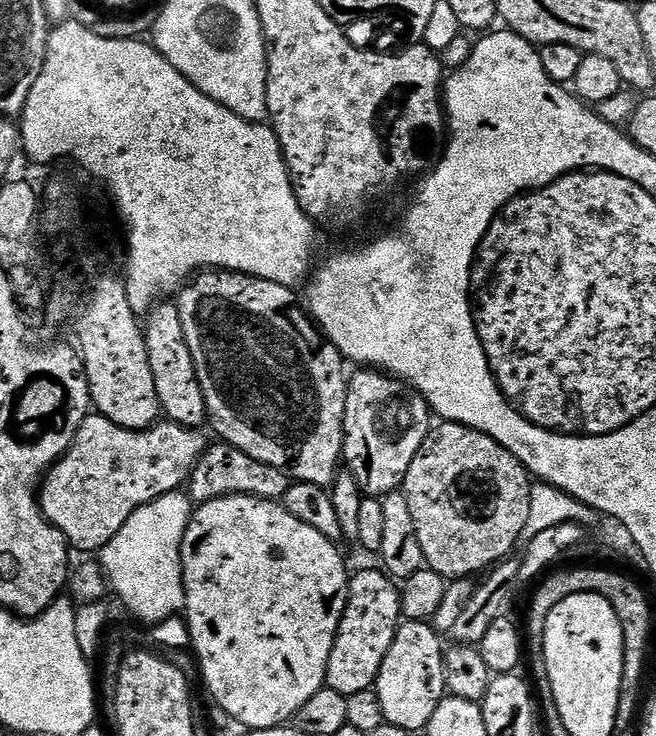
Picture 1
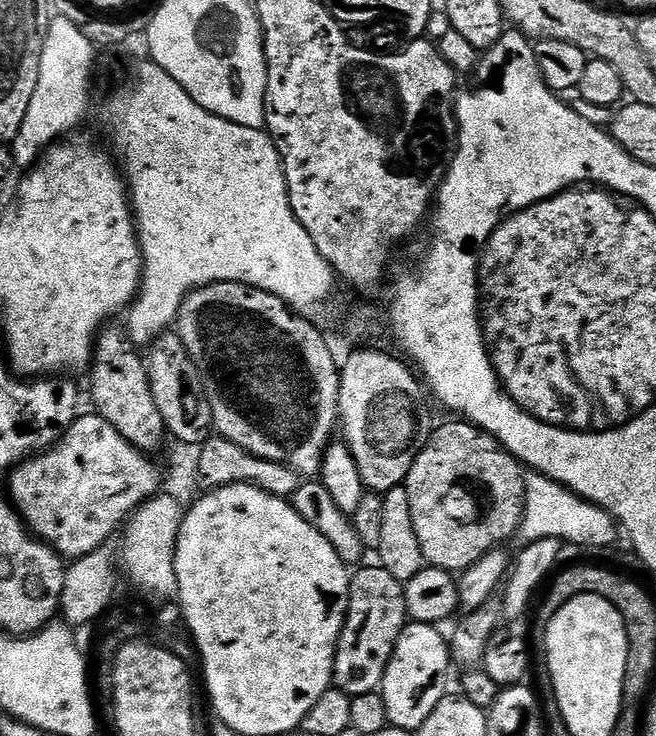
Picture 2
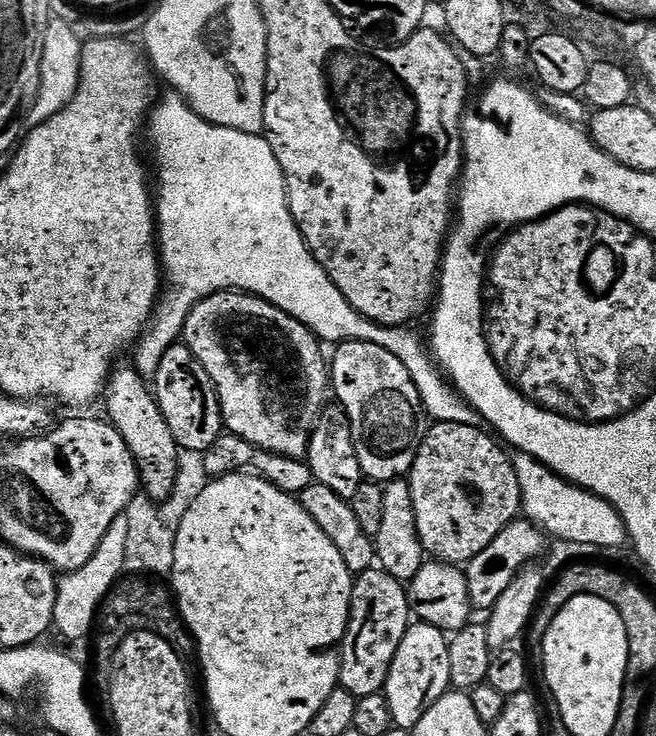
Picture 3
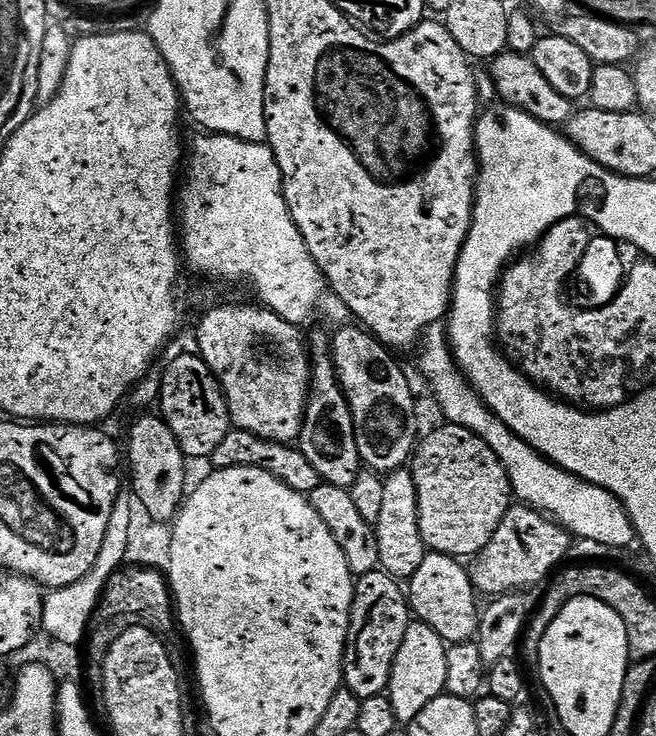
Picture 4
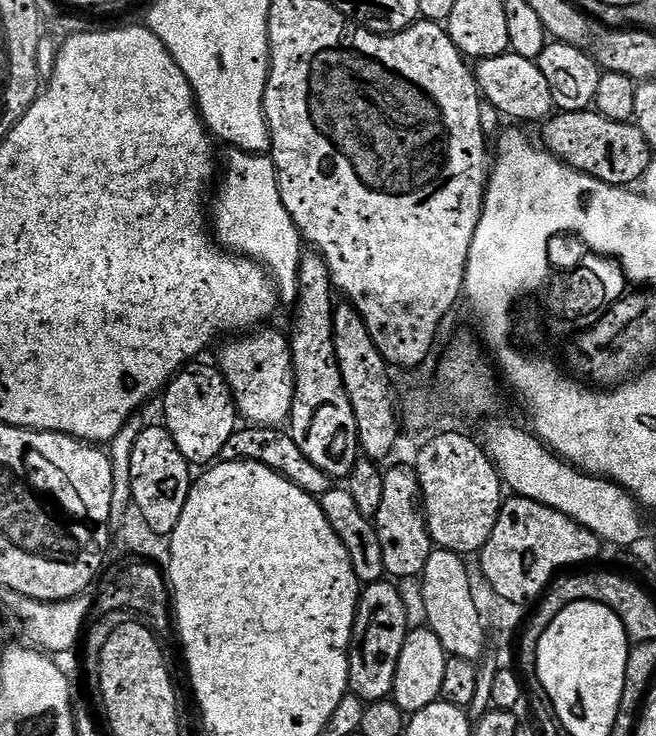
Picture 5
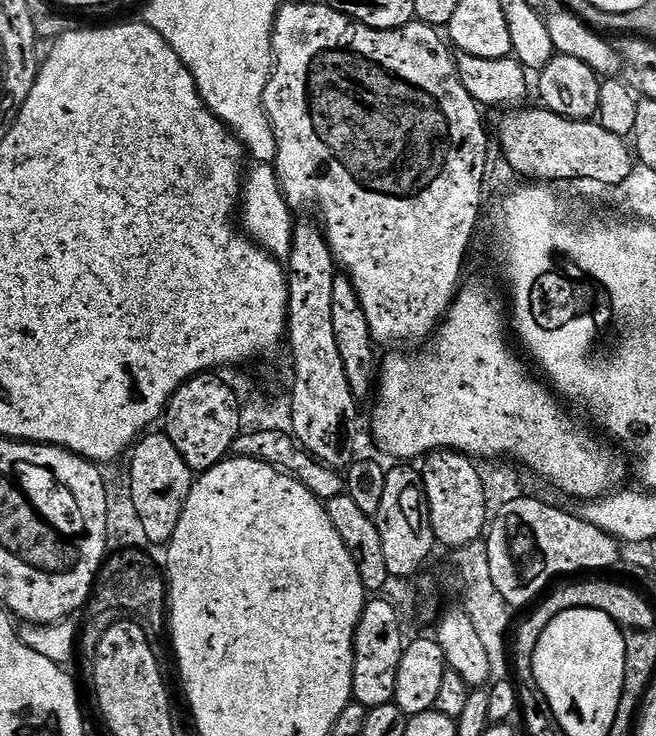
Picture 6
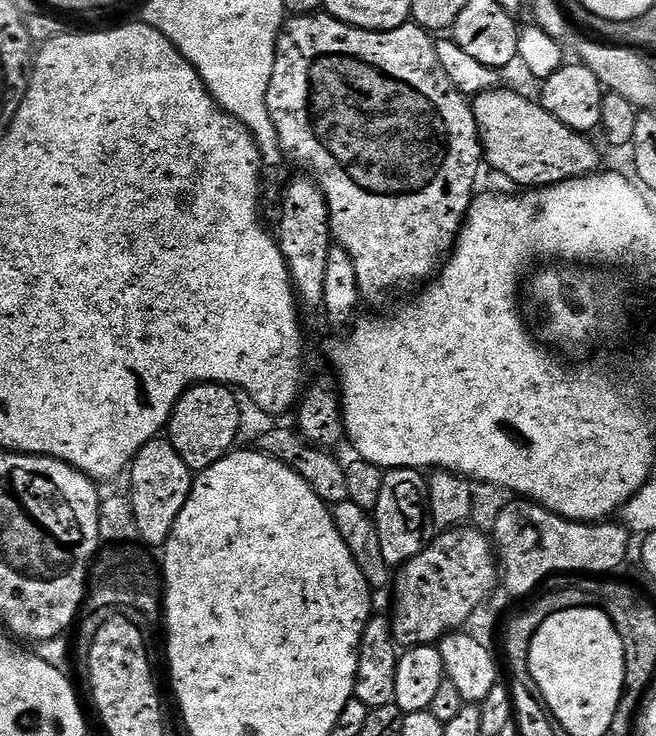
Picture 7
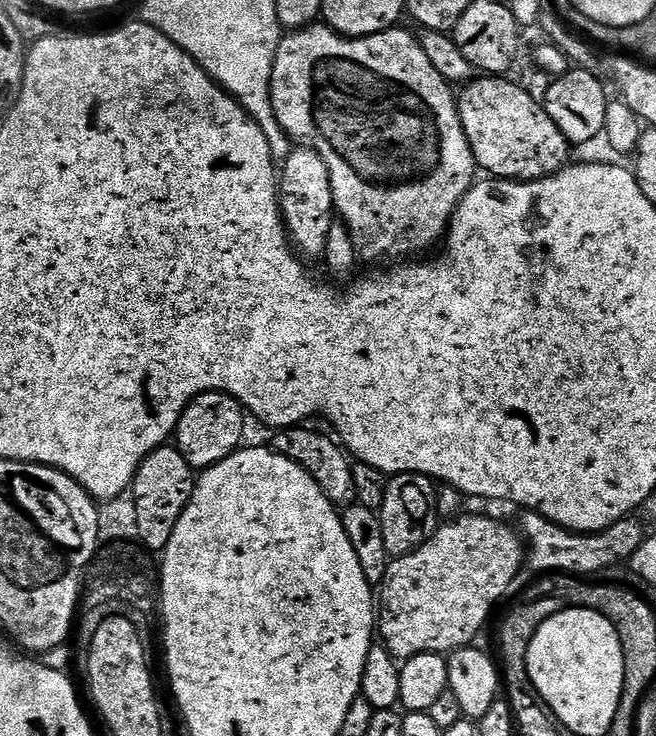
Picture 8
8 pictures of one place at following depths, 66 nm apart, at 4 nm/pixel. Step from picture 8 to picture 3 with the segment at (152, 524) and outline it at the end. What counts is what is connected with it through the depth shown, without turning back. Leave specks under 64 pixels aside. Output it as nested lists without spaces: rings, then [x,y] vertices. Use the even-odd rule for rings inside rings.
[[[117,367],[110,377],[102,404],[108,407],[107,419],[122,434],[136,468],[140,471],[140,488],[152,500],[168,500],[176,488],[180,476],[182,449],[174,442],[166,418],[158,406],[153,389],[136,373],[135,367]]]

